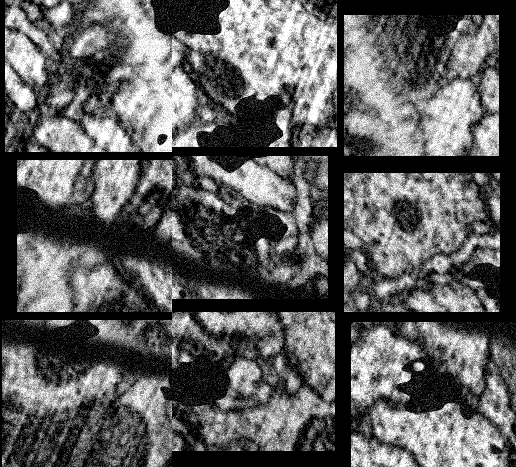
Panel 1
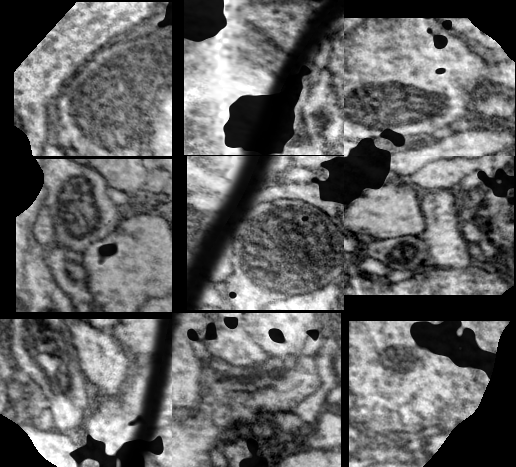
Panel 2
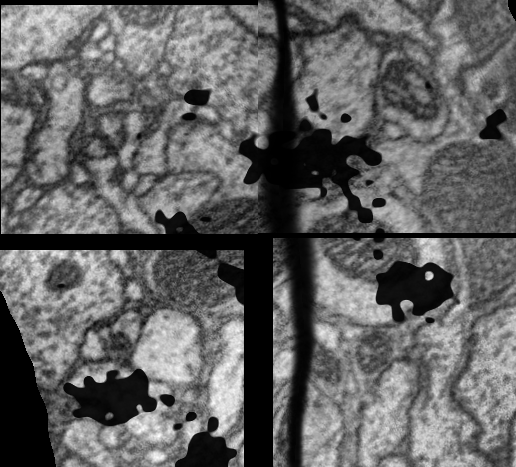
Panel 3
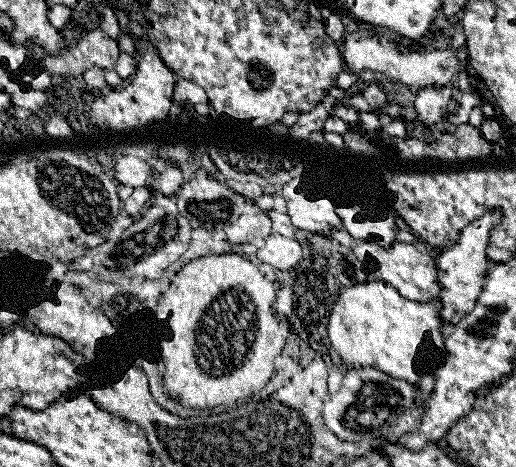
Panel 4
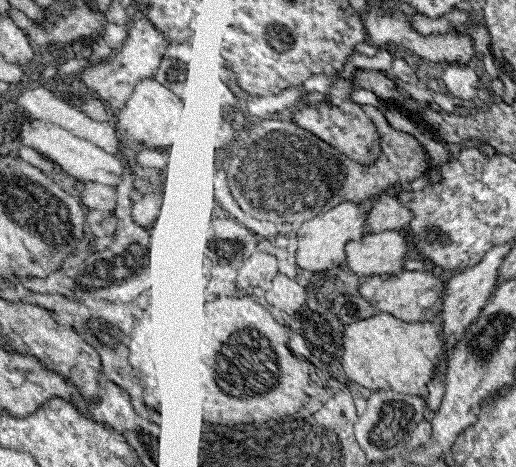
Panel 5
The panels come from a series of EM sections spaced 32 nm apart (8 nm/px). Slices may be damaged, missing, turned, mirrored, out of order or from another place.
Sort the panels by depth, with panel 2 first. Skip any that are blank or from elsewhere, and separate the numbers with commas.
2, 1, 5, 4, 3

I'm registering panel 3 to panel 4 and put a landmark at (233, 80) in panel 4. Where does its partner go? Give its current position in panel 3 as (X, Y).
(68, 302)

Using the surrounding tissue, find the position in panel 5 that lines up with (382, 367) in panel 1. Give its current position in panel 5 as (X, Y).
(0, 378)

